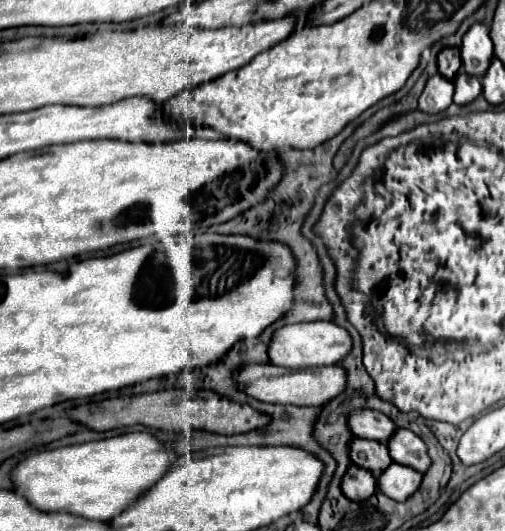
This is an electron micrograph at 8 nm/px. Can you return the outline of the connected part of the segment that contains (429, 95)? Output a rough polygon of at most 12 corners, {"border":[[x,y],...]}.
{"border":[[435,74],[419,96],[419,110],[439,114],[453,104],[453,82]]}

